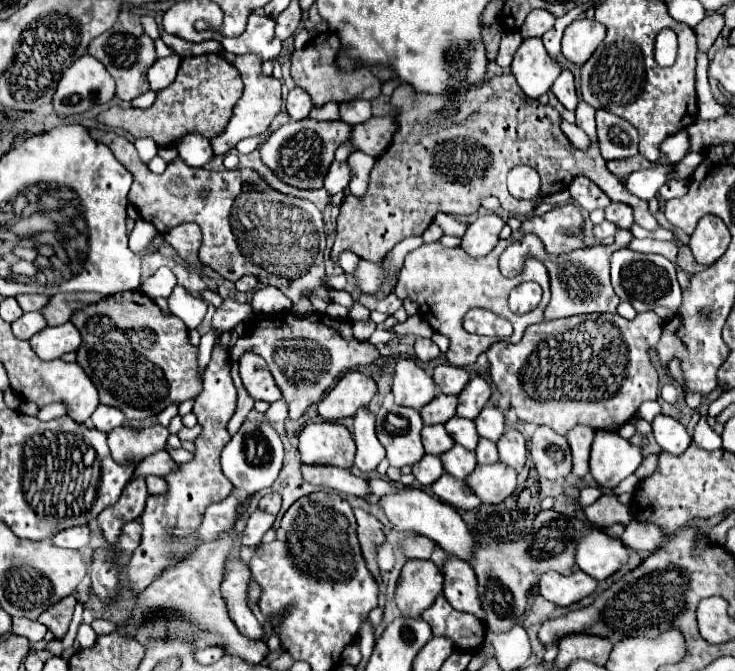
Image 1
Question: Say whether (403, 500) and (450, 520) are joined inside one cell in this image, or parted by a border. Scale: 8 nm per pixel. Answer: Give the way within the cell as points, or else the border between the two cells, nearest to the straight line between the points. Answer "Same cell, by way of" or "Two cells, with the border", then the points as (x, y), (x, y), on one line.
Same cell, by way of (427, 506)

